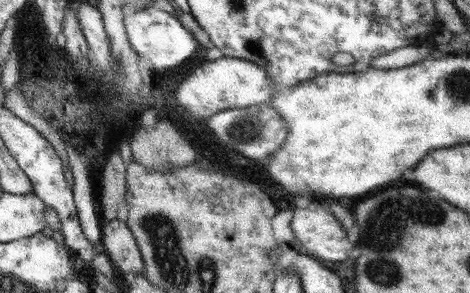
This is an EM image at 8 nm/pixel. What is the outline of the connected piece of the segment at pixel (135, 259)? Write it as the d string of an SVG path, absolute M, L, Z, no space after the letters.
M117 219L103 220L102 247L113 266L126 277L143 272L143 255L132 230L125 222Z

